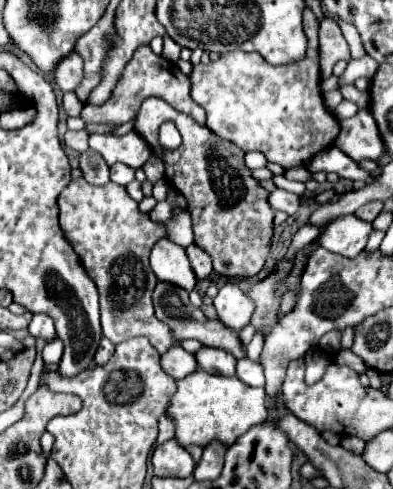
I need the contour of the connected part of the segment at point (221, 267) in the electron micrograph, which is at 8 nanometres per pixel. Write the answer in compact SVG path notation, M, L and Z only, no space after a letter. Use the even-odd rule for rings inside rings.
M150 96L140 106L140 112L136 116L136 132L152 146L158 144L158 128L162 122L174 122L178 132L182 134L182 146L178 150L172 150L164 156L166 164L166 180L172 188L182 192L190 204L190 216L192 216L192 230L194 230L194 242L206 250L212 258L214 272L222 276L256 276L266 262L266 256L270 252L272 244L272 218L274 210L268 204L268 192L252 178L250 170L244 164L244 152L236 148L236 144L218 138L214 132L210 132L208 126L196 124L192 116L182 114L174 110L168 102Z

